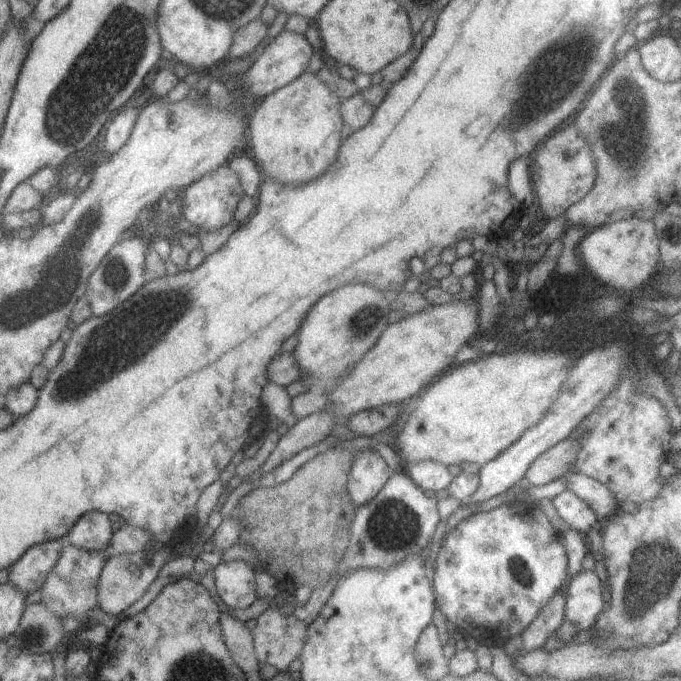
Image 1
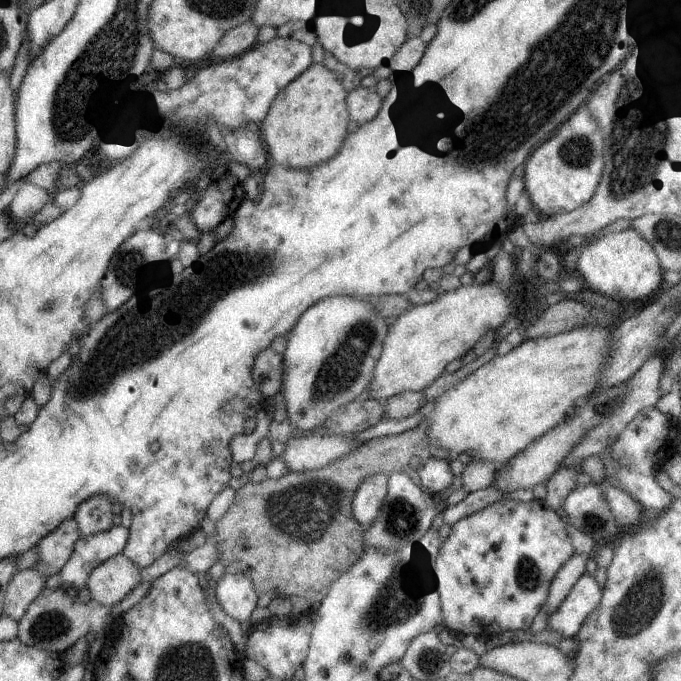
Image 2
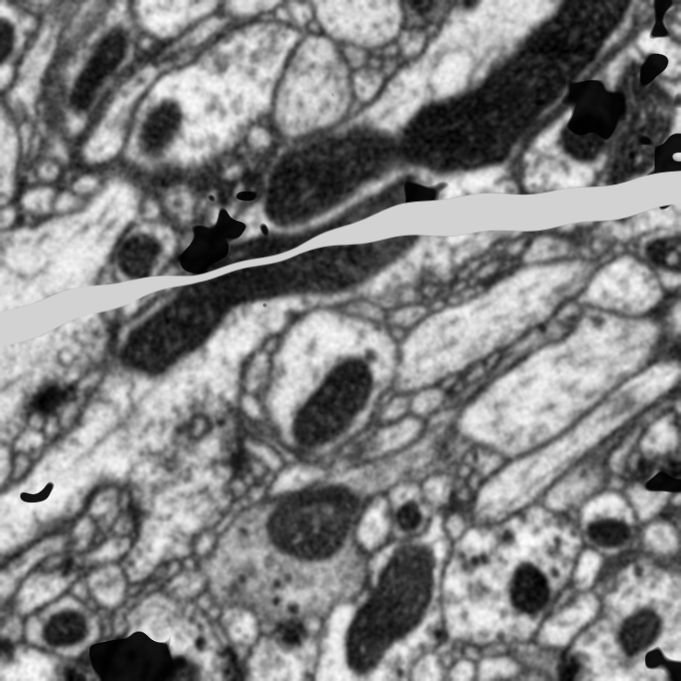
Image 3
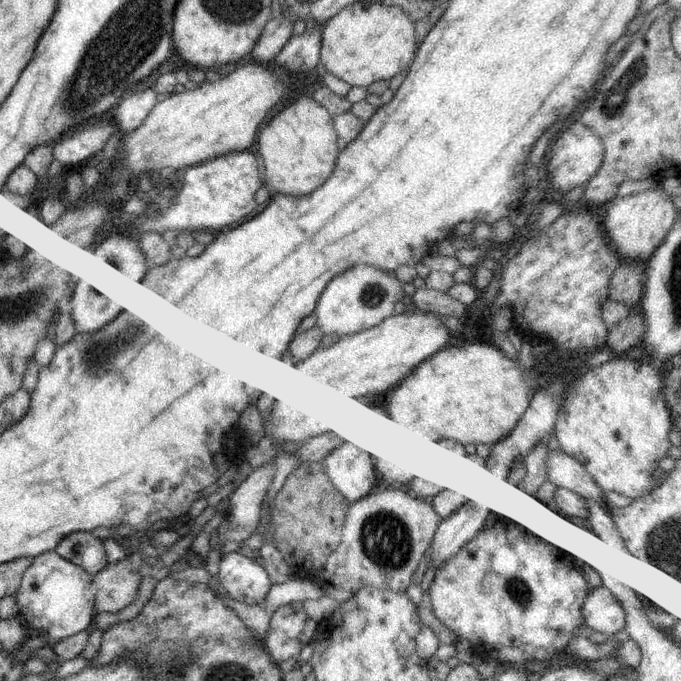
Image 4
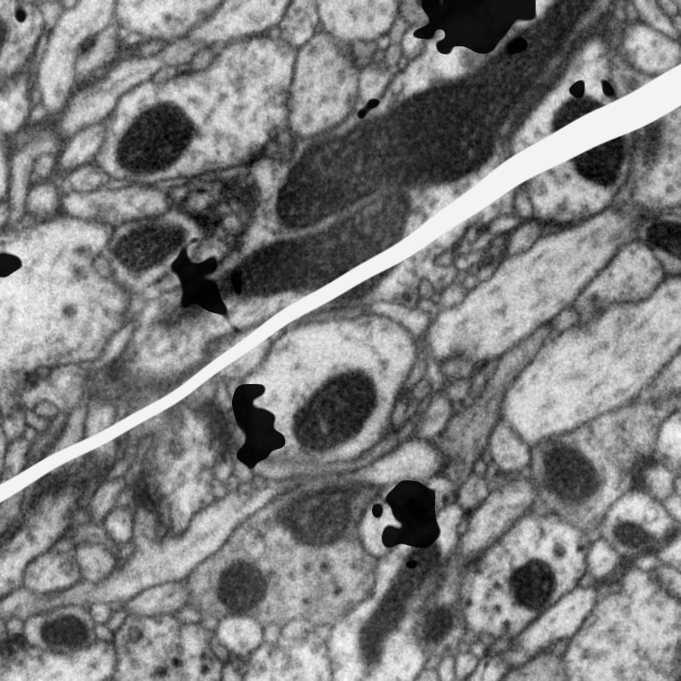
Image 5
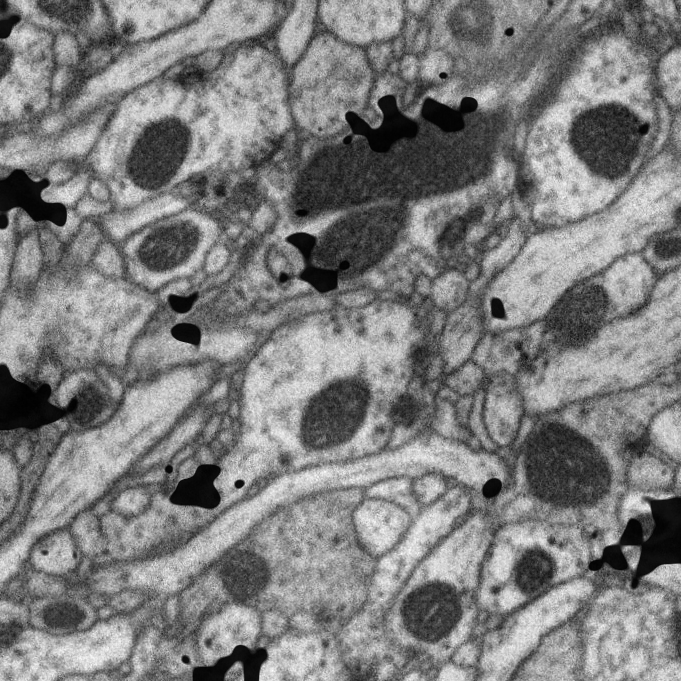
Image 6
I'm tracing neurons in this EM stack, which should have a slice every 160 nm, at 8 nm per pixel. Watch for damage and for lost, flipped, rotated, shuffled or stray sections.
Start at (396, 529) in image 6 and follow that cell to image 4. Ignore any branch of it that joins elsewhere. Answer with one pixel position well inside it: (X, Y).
(351, 468)

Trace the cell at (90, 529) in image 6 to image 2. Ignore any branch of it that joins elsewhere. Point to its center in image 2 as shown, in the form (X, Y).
(110, 581)

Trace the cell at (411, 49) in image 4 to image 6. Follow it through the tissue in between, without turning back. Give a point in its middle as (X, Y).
(359, 3)

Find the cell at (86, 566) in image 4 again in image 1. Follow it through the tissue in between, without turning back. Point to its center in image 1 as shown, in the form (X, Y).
(92, 532)

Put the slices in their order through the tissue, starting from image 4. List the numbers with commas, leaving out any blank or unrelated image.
4, 1, 2, 3, 5, 6

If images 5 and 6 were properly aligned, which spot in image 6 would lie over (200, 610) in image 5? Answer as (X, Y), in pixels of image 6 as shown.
(200, 595)

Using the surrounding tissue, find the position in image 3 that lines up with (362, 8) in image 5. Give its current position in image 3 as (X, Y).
(364, 6)

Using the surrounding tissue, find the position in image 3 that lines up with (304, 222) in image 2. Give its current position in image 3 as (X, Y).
(303, 217)

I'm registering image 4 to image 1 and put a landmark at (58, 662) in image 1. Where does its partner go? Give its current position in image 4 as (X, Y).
(45, 659)

